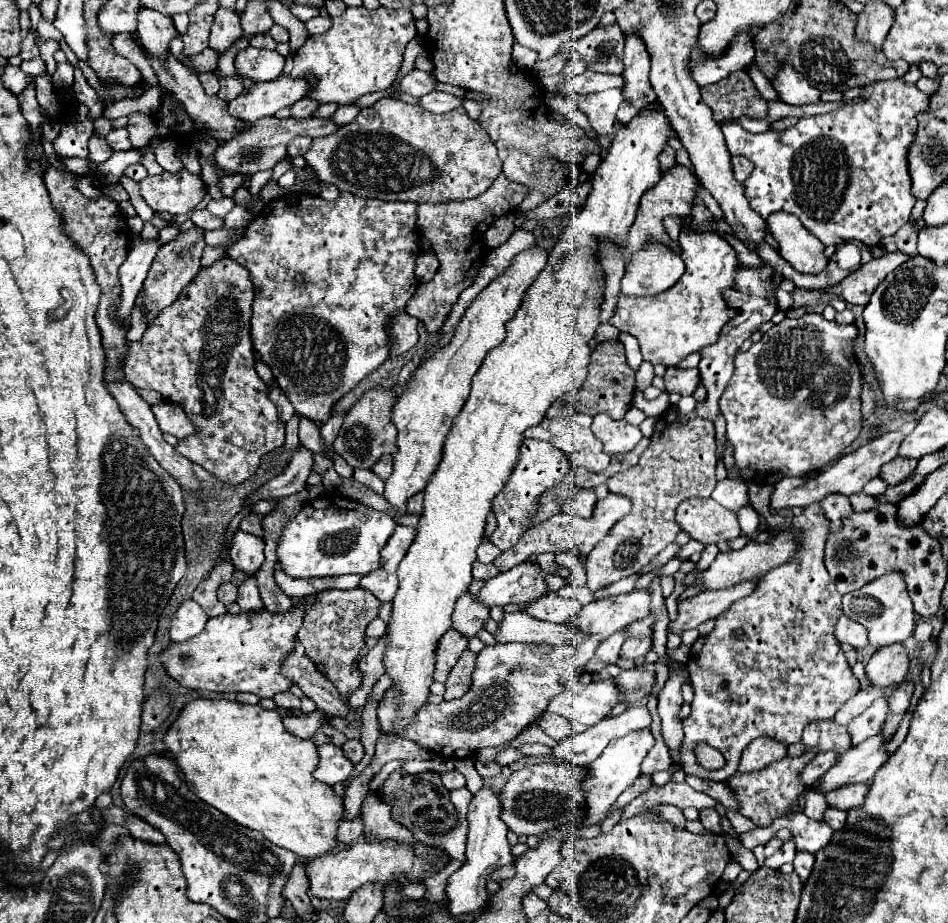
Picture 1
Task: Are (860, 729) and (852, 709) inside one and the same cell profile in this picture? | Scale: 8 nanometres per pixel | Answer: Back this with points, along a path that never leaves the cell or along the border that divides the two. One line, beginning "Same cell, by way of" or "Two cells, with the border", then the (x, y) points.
Two cells, with the border (847, 726), (853, 720), (856, 720), (856, 717), (859, 717), (860, 713), (863, 713), (876, 699), (885, 698)

